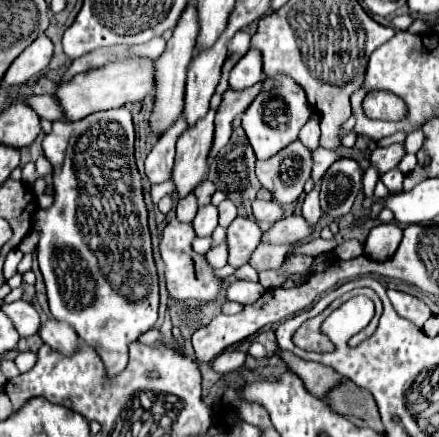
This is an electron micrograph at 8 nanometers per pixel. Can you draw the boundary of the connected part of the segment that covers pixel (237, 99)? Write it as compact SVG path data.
M257 82L255 86L249 86L249 90L233 90L229 88L223 94L223 102L217 108L217 116L215 116L215 142L211 148L211 158L217 156L217 152L229 142L231 136L231 122L233 118L237 118L241 112L247 110L247 106L253 102L253 98L261 92L261 82Z

